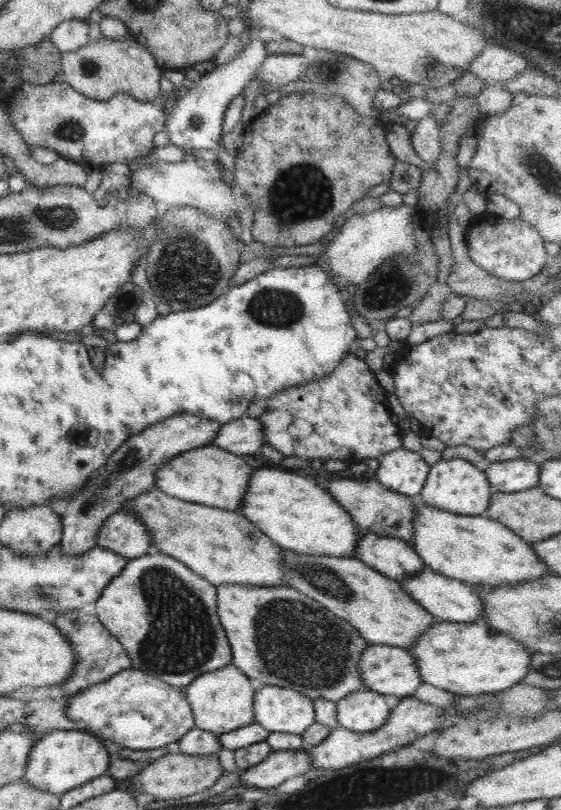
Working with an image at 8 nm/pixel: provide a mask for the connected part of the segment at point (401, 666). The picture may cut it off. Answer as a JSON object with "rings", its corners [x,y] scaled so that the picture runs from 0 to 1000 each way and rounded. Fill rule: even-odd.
{"rings":[[[660,795],[652,799],[642,809],[640,831],[647,846],[679,858],[702,857],[717,862],[731,860],[740,854],[747,854],[747,848],[754,843],[742,814],[729,801],[692,796]]]}

